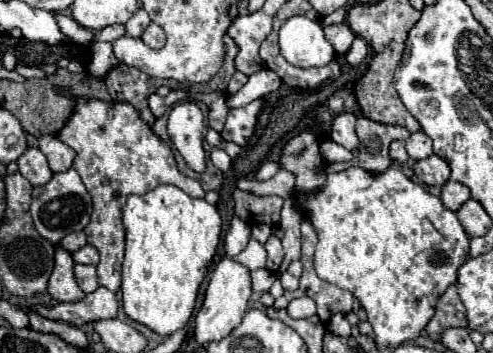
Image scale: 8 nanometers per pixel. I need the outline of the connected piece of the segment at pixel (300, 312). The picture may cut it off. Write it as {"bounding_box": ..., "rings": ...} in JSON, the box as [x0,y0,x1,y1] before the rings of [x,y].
{"bounding_box":[287,296,317,318],"rings":[[[309,296],[295,298],[287,306],[287,314],[291,318],[311,318],[311,316],[315,316],[315,310],[317,310],[317,306],[315,306],[313,298],[309,298]]]}

